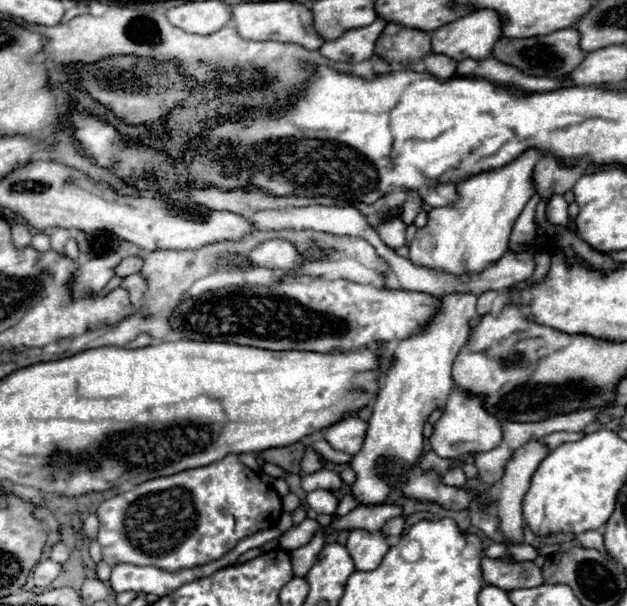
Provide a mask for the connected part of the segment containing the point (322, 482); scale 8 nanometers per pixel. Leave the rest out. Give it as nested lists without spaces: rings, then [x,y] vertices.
[[[318,470],[310,476],[302,476],[302,488],[304,492],[312,492],[312,490],[318,490],[318,488],[324,488],[324,490],[336,490],[340,488],[342,480],[336,472],[330,472],[330,470]]]

